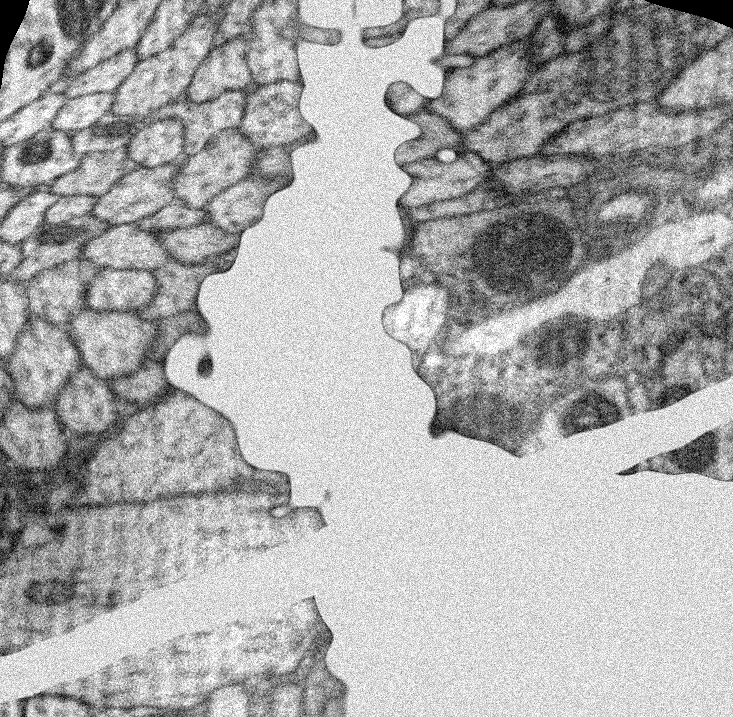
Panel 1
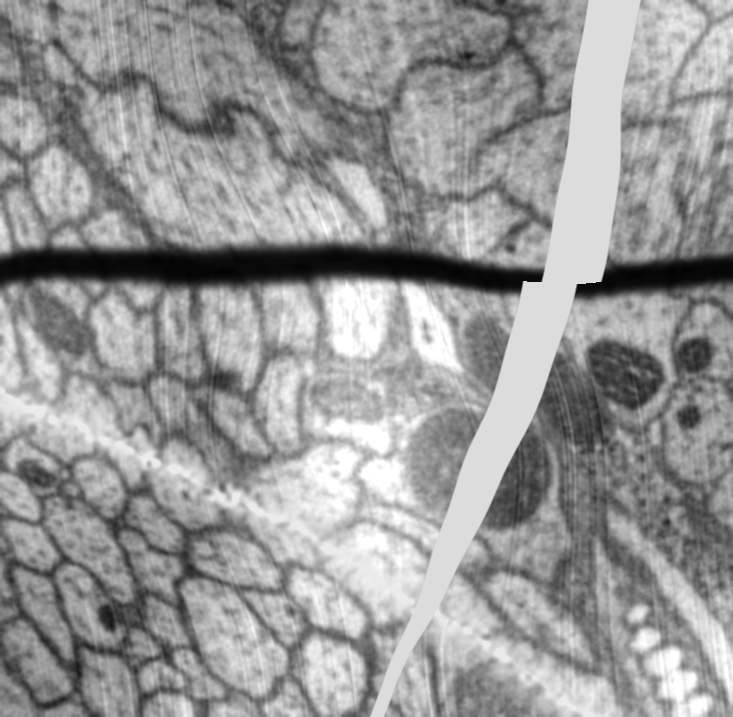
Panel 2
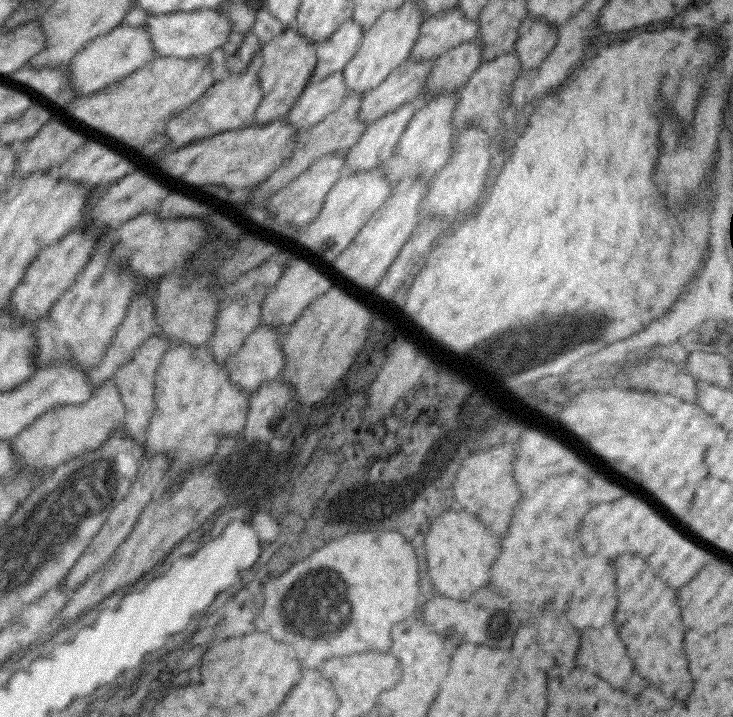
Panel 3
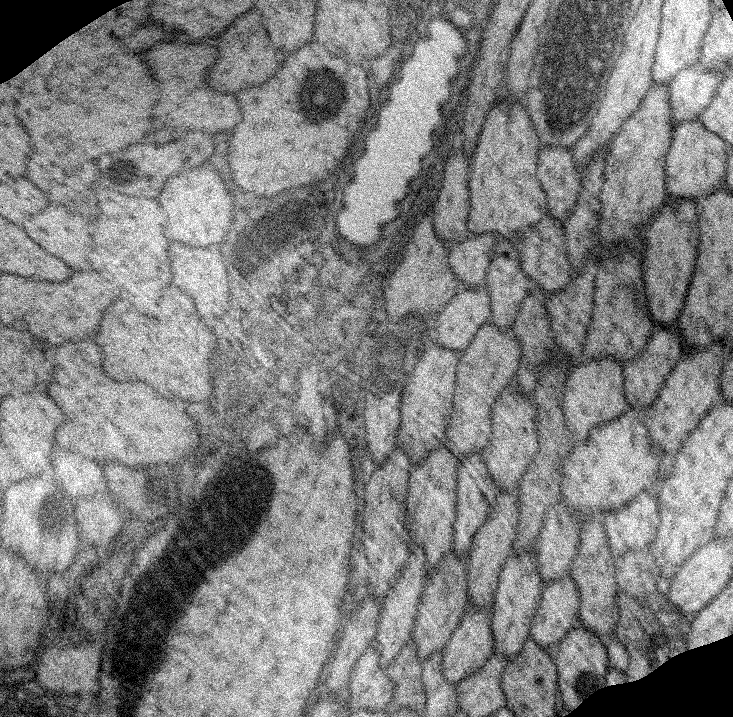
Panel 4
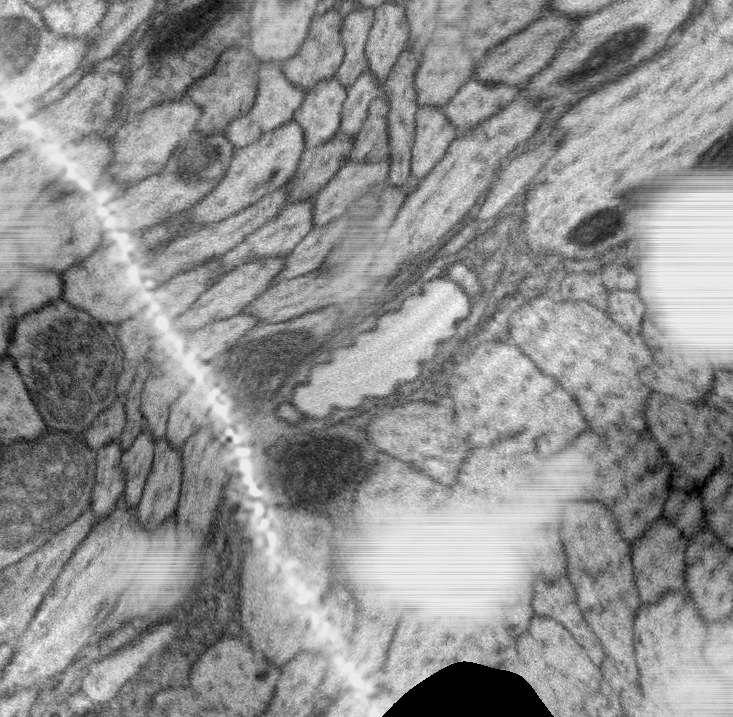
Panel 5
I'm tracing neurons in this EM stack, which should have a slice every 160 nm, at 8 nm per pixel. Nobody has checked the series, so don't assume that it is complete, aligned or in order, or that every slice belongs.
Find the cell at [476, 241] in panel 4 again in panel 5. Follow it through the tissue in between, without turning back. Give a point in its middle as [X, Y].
[163, 488]

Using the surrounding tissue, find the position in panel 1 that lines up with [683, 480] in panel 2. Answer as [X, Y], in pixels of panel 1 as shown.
[700, 329]

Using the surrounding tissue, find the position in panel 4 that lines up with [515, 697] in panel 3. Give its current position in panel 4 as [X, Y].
[48, 125]

